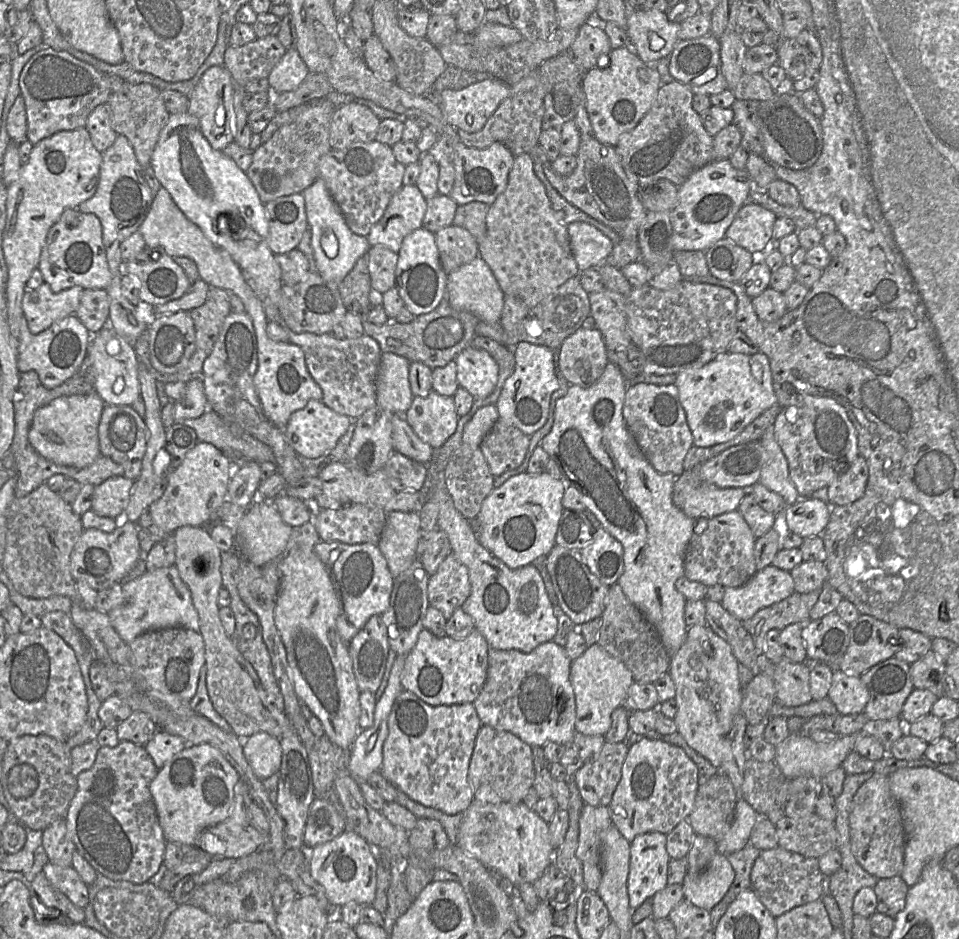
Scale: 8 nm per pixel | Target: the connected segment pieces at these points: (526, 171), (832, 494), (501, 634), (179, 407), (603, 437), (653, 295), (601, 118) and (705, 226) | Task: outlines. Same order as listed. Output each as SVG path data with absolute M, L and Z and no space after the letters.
M530 153L514 158L505 190L489 206L486 216L486 233L478 243L479 256L492 270L505 295L516 295L529 309L538 305L558 287L579 274L574 258L567 225L562 223L551 207L545 187L534 171L534 161Z
M858 455L846 471L828 487L830 505L848 505L858 500L864 493L868 480L868 465L864 457Z
M448 492L439 508L437 528L447 535L452 553L468 569L471 592L461 609L472 617L475 629L485 637L490 647L498 650L518 650L530 653L540 644L553 640L558 629L558 620L541 574L532 563L512 569L492 555L479 543L474 524L471 524L471 521L455 508Z
M196 378L187 382L183 396L173 402L175 423L182 423L184 419L200 417L208 409L202 379Z
M608 362L599 379L588 387L570 384L567 393L556 402L555 418L550 432L541 440L540 445L553 458L561 472L561 479L566 486L576 488L583 497L585 507L591 510L600 521L602 528L616 538L624 549L624 572L616 584L620 585L627 598L641 611L647 621L656 629L662 643L670 657L673 657L683 644L688 627L684 619L686 598L676 589L675 582L684 576L684 559L686 548L694 533L696 520L688 517L676 507L672 500L672 492L677 478L671 473L659 473L646 459L632 434L628 430L623 418L623 405L626 395L627 381L616 365Z
M682 279L673 288L659 290L646 284L633 287L625 296L627 326L632 341L645 356L642 374L678 374L684 370L698 369L727 351L734 334L738 331L736 322L737 297L722 286L692 282Z
M631 47L612 49L606 68L585 72L582 88L593 136L601 143L616 146L620 137L634 129L650 109L662 85L655 65L644 63Z
M729 158L711 161L692 173L683 184L678 186L677 203L670 211L673 251L705 251L712 244L726 237L726 231L733 222L736 214L750 200L750 192L753 187L752 179L746 169L733 167Z

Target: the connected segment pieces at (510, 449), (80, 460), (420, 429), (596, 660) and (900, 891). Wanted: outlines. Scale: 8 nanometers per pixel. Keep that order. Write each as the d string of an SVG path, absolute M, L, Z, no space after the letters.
M499 418L484 437L480 449L496 477L522 463L529 443L530 436Z
M95 391L86 395L57 397L35 411L28 440L44 458L56 464L84 468L100 455L98 426L105 405Z
M431 390L425 397L413 397L404 418L421 441L438 449L455 432L459 416L453 397Z
M594 643L580 657L571 661L570 680L575 694L576 731L588 736L604 736L611 727L613 711L625 705L628 690L635 682L632 673L623 662L610 655L599 644Z
M901 875L880 878L874 887L876 911L894 918L905 907L908 889Z

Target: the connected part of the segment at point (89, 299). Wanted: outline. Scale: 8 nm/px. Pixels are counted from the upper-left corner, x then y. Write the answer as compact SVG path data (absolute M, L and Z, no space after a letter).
M84 289L75 316L91 334L109 324L110 301L105 289Z

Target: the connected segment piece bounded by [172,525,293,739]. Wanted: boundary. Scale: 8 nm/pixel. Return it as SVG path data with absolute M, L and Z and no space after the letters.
M185 525L176 529L172 535L176 543L174 565L191 592L192 602L199 617L199 630L204 639L207 691L214 709L230 724L232 732L240 739L247 739L258 732L265 732L280 739L284 732L293 728L291 720L269 702L254 668L239 652L230 636L226 634L219 618L220 606L217 599L219 590L223 587L220 570L222 551L205 527Z

